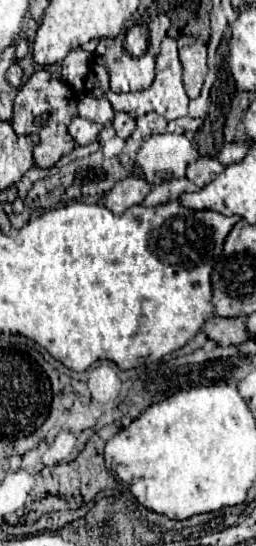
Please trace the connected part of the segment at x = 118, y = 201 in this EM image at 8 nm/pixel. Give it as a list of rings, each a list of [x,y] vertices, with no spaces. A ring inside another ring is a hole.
[[[130,176],[126,180],[120,180],[108,194],[106,194],[106,206],[114,214],[126,212],[130,206],[140,204],[144,196],[150,192],[152,184],[148,184],[142,176]]]

